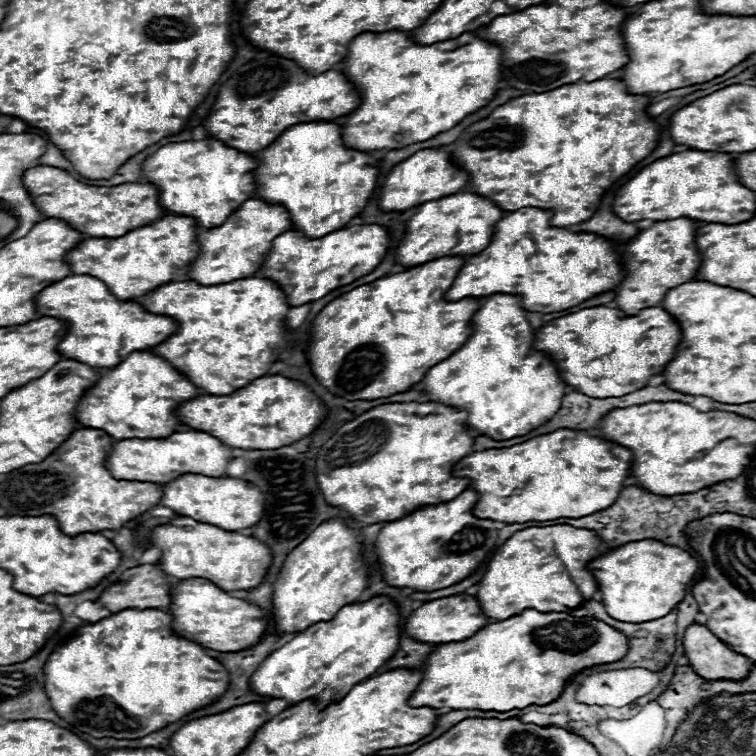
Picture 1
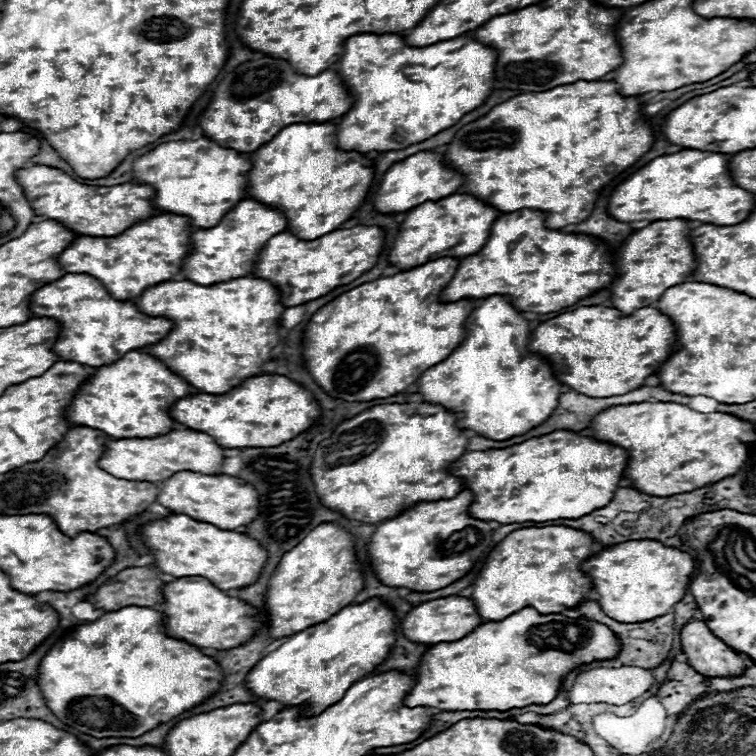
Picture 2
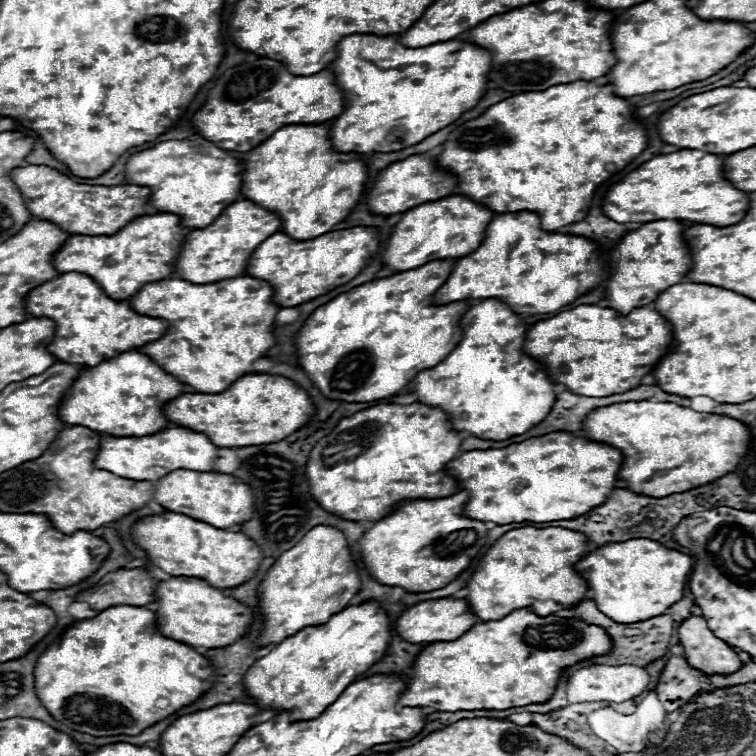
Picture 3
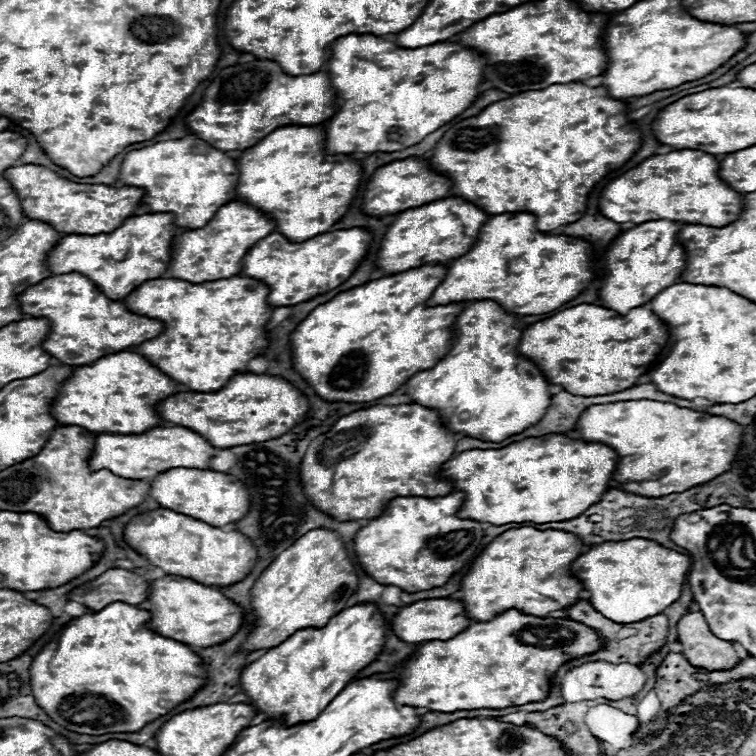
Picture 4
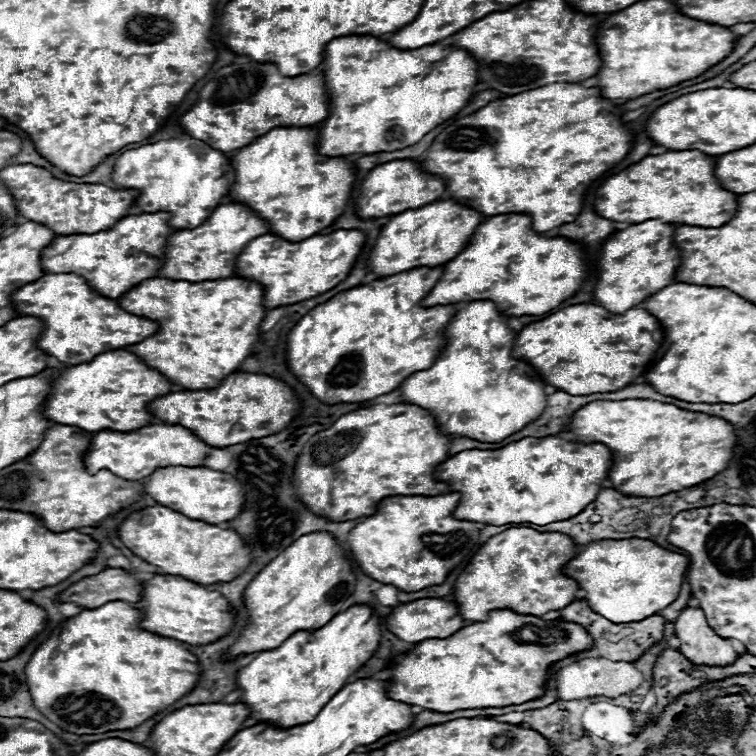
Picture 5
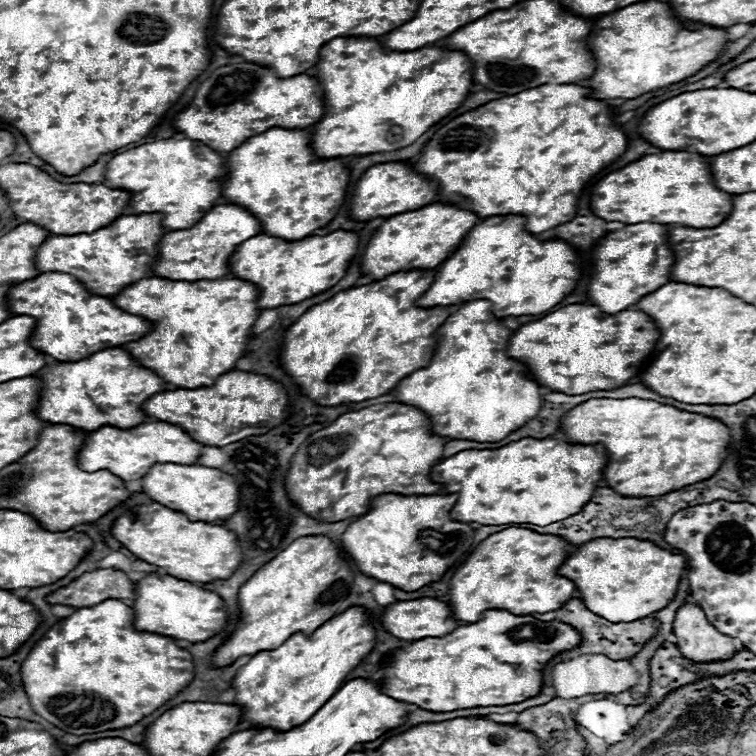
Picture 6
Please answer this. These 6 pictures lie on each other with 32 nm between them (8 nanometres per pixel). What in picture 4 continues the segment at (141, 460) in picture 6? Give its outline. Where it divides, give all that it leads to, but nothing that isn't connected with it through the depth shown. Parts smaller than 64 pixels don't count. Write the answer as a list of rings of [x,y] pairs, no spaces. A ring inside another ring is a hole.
[[[162,426],[144,434],[100,434],[94,456],[90,460],[92,470],[110,470],[112,474],[128,480],[150,480],[170,466],[194,466],[194,470],[208,470],[216,448],[200,434],[182,426]]]

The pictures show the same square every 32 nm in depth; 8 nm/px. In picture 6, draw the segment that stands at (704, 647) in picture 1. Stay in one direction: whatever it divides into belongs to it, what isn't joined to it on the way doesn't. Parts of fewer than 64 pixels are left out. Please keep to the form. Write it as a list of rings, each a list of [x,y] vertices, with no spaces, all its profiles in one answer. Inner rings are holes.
[[[684,604],[676,618],[674,618],[674,634],[678,638],[678,650],[682,654],[686,654],[686,658],[694,660],[694,662],[720,662],[722,658],[732,658],[736,654],[736,650],[740,648],[740,642],[730,638],[730,636],[722,636],[708,620],[706,614],[702,612],[700,606],[692,606],[692,604]]]

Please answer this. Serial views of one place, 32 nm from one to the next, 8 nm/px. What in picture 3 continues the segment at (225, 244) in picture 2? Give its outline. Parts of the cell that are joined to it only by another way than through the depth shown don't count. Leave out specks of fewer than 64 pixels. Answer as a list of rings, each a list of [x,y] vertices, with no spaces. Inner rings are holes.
[[[238,200],[236,204],[226,208],[214,224],[200,230],[192,230],[186,236],[184,250],[176,264],[176,274],[182,276],[182,280],[194,284],[210,284],[244,276],[248,260],[254,254],[254,250],[266,238],[270,238],[280,230],[282,230],[282,220],[278,218],[278,214],[270,214],[268,210],[262,210],[262,206],[254,206],[254,202]]]

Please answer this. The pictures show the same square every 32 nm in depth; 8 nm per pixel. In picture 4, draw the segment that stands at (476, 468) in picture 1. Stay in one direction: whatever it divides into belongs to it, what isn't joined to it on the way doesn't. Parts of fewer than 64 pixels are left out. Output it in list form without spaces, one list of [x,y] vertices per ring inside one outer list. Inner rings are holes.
[[[546,434],[540,438],[526,438],[500,450],[466,450],[456,454],[442,466],[442,476],[450,478],[454,488],[466,492],[466,500],[458,512],[460,518],[476,522],[492,522],[494,526],[510,522],[560,522],[576,518],[586,512],[606,490],[612,488],[612,474],[618,464],[616,450],[602,446],[600,442],[582,442],[568,438],[566,434]]]

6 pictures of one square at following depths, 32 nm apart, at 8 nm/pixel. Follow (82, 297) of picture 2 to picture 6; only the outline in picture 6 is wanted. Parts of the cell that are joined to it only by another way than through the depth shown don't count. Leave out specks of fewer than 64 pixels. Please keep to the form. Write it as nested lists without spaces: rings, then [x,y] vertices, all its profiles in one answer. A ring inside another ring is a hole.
[[[44,272],[34,280],[10,288],[8,304],[14,314],[32,316],[38,322],[32,346],[60,362],[78,362],[78,358],[90,358],[90,354],[106,346],[120,348],[128,342],[138,342],[142,334],[150,334],[152,330],[144,318],[120,310],[106,296],[90,294],[78,278],[64,272]]]

